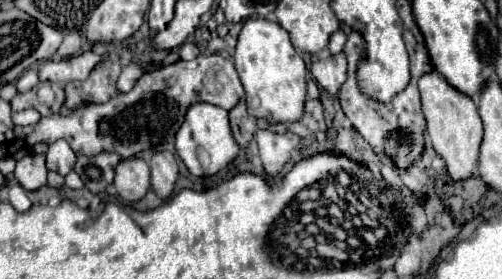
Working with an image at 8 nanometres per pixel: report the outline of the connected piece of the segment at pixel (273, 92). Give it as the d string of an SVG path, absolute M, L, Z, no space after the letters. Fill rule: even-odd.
M249 18L237 40L235 68L245 90L247 110L255 118L265 118L273 124L289 124L301 120L307 100L307 68L303 58L293 48L289 34L265 18Z

